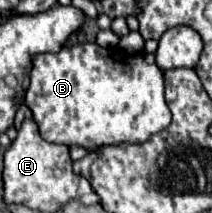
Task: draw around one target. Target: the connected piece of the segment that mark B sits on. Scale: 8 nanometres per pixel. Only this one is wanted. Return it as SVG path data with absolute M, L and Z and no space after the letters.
M78 43L72 47L62 47L56 53L34 55L30 69L30 87L26 91L24 103L30 107L44 141L66 147L76 145L88 151L120 143L146 143L154 133L166 129L172 119L172 113L164 101L162 71L158 71L154 55L128 55L122 51L100 47L96 43Z

